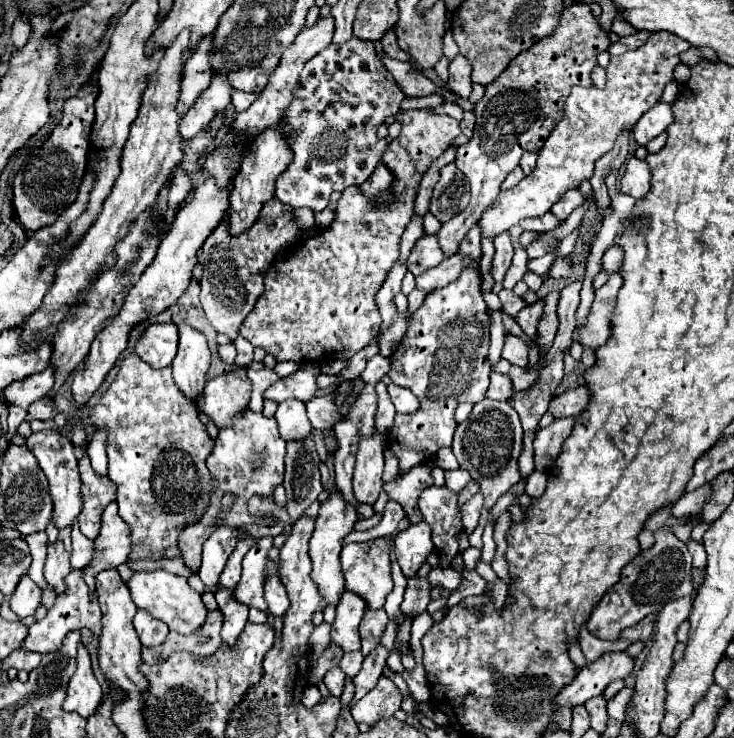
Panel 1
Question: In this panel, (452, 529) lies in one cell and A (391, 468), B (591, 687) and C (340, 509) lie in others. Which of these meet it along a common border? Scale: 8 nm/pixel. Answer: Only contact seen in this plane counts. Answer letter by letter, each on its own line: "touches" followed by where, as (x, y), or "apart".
A: apart
B: apart
C: apart

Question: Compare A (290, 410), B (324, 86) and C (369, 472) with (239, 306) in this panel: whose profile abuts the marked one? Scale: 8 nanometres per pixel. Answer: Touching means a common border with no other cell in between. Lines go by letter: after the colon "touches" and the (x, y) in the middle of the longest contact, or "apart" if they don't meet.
A: apart
B: touches (283, 202)
C: apart

